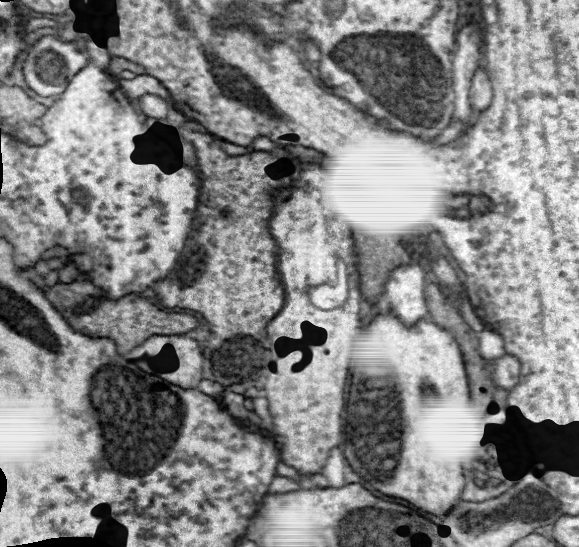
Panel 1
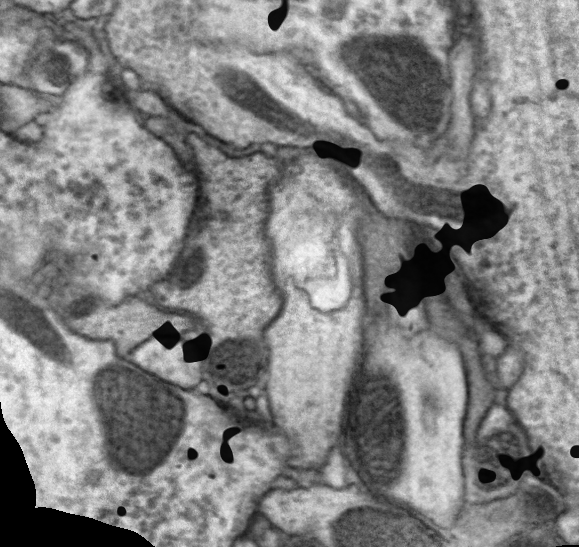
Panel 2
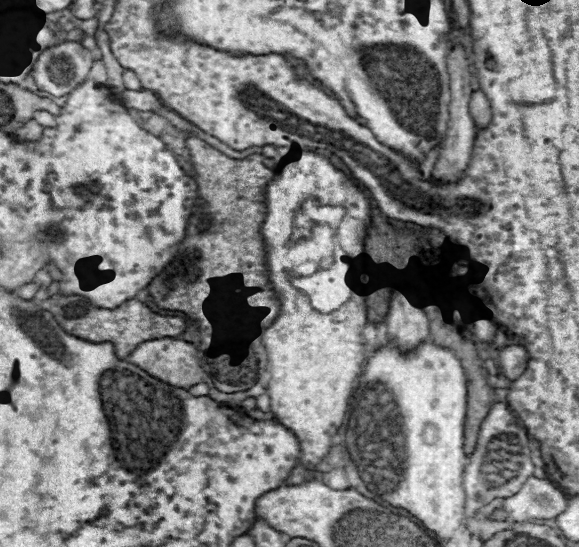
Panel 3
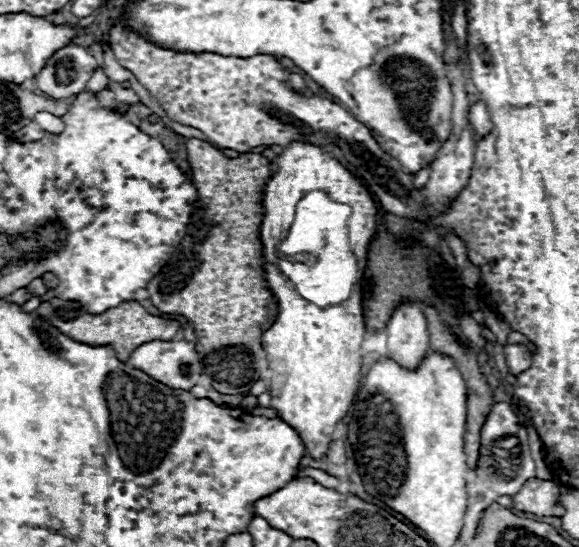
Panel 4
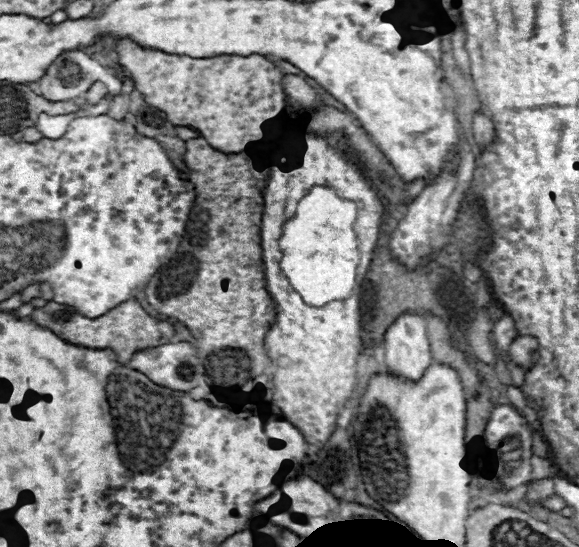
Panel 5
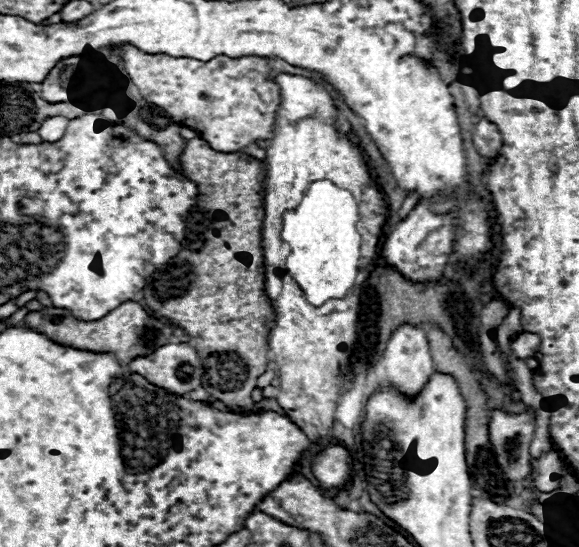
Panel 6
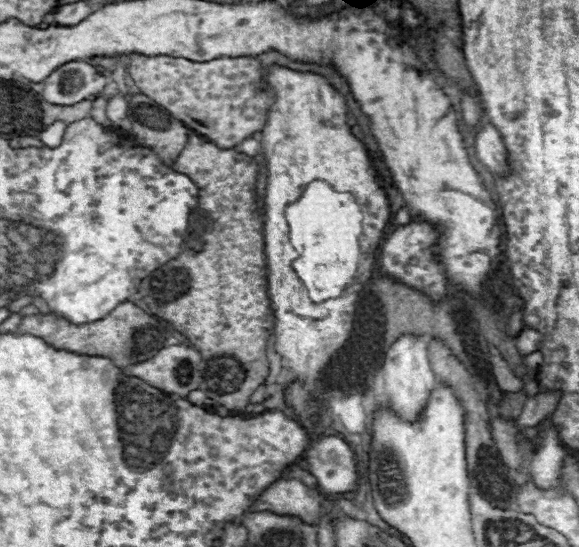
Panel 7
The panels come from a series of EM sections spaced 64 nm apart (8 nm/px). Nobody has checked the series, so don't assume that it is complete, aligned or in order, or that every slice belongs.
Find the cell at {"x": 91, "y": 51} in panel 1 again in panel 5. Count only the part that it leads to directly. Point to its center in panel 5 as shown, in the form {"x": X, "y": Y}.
{"x": 98, "y": 91}

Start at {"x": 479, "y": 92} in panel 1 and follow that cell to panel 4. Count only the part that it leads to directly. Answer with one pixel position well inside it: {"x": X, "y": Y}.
{"x": 480, "y": 117}

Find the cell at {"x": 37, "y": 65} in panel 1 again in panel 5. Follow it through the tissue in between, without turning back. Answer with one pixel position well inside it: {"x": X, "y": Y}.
{"x": 75, "y": 73}

